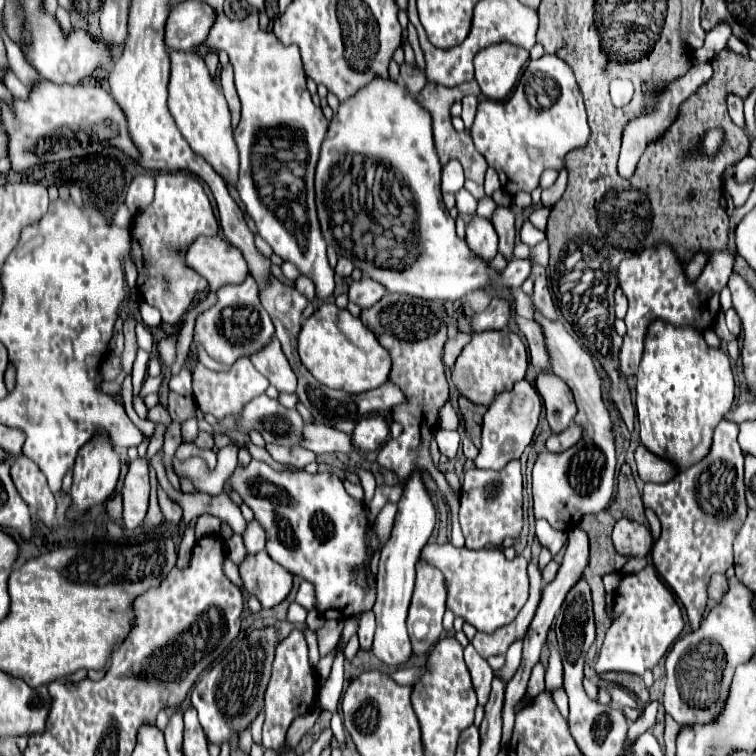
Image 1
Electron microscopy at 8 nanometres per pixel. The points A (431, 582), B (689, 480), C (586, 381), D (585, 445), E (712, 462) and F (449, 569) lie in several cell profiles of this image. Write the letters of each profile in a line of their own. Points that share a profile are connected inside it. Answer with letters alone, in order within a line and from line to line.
A
B E
C D
F

